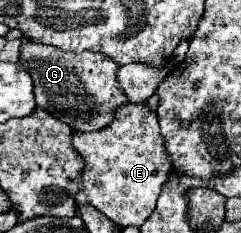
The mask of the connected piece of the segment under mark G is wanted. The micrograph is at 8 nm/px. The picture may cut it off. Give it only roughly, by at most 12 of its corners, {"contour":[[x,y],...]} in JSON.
{"contour":[[21,39],[35,103],[73,131],[129,101],[103,53]]}

